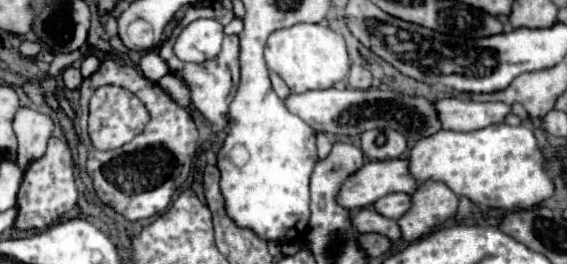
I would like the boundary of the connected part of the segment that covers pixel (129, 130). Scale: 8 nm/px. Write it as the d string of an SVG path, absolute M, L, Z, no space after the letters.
M101 86L95 90L91 104L89 104L89 136L95 148L109 150L119 148L133 140L149 122L149 112L145 110L145 104L129 90L121 86Z

